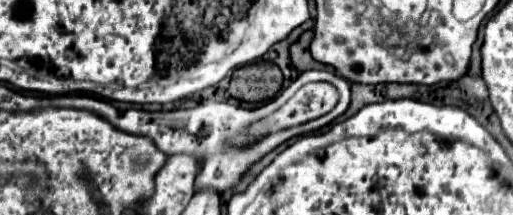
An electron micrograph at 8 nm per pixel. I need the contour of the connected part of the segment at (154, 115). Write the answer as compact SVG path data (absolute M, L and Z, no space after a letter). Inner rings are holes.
M309 70L309 72L303 72L299 74L299 78L287 88L287 90L281 90L281 94L277 94L277 98L269 100L265 106L259 106L259 108L253 108L253 110L247 110L247 108L237 108L237 106L231 106L231 104L223 104L223 102L203 102L199 104L197 108L191 108L191 110L171 110L171 112L143 112L143 110L117 110L111 102L107 100L99 100L99 98L93 98L93 96L87 96L87 94L77 94L77 96L57 96L53 100L49 98L37 98L41 100L45 106L71 106L71 108L87 108L87 110L93 110L97 114L101 114L103 118L107 118L113 126L117 126L119 130L125 130L129 134L141 134L141 136L149 136L153 138L153 142L157 144L159 150L163 150L165 154L197 154L197 158L201 158L201 163L205 175L196 177L194 189L195 192L199 192L201 188L213 188L217 194L223 194L227 190L233 190L239 180L245 176L245 172L257 164L265 154L269 154L273 148L277 148L279 144L287 142L289 138L295 138L295 136L305 136L309 132L315 132L323 126L327 126L329 122L333 122L335 118L339 118L341 114L345 114L345 110L349 108L349 102L351 102L351 90L349 90L349 82L343 80L341 76L333 74L333 72L325 72L325 70ZM317 80L325 80L325 82L331 82L337 86L341 98L339 98L339 104L335 106L335 110L331 114L325 114L325 118L317 118L313 122L307 122L307 124L301 124L297 128L289 128L289 130L283 130L283 134L271 134L269 138L263 138L261 142L249 146L249 150L243 150L239 154L233 154L231 150L225 150L225 142L237 134L237 130L243 130L245 126L249 126L251 122L255 120L261 120L269 114L273 114L275 110L279 110L301 86L309 84L309 82L317 82Z

